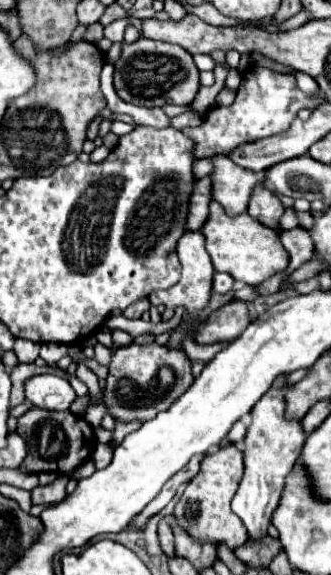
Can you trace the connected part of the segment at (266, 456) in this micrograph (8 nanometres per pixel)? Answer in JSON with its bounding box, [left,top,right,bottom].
[231,375,305,541]

